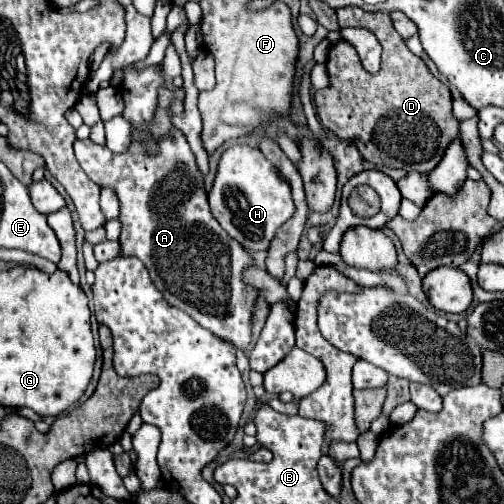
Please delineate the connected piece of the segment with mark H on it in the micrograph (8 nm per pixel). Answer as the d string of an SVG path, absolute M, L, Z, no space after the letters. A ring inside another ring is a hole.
M234 145L222 153L208 199L216 221L230 237L250 251L268 251L276 229L294 213L288 183L278 175L276 167L260 149L252 149L248 145Z

